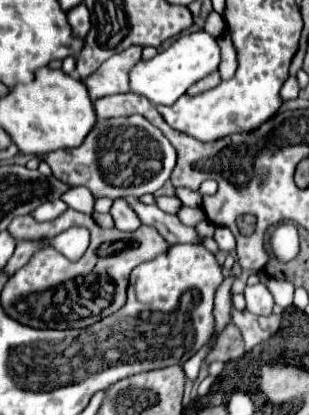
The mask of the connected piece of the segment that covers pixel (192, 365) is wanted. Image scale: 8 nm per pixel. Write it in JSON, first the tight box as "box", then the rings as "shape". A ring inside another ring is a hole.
{"box":[183,343,213,381],"shape":[[[209,343],[209,345],[205,345],[199,353],[195,353],[185,365],[183,365],[183,369],[185,369],[185,375],[187,375],[187,379],[189,381],[197,381],[197,375],[199,375],[199,367],[201,367],[201,361],[205,359],[205,355],[211,351],[211,347],[213,347],[213,343]]]}

